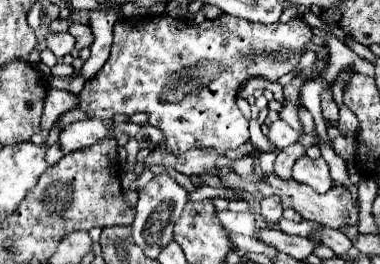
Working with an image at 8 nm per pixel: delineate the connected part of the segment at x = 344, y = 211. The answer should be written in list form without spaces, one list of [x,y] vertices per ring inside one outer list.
[[[272,174],[270,178],[256,180],[256,188],[262,192],[262,196],[278,196],[282,200],[284,208],[294,208],[296,212],[302,214],[304,220],[310,220],[310,222],[316,222],[316,224],[322,224],[328,228],[340,228],[344,224],[358,224],[358,210],[356,210],[346,186],[336,184],[326,194],[318,194],[310,186],[306,188],[304,184],[300,184],[296,180],[280,180],[276,174]]]

